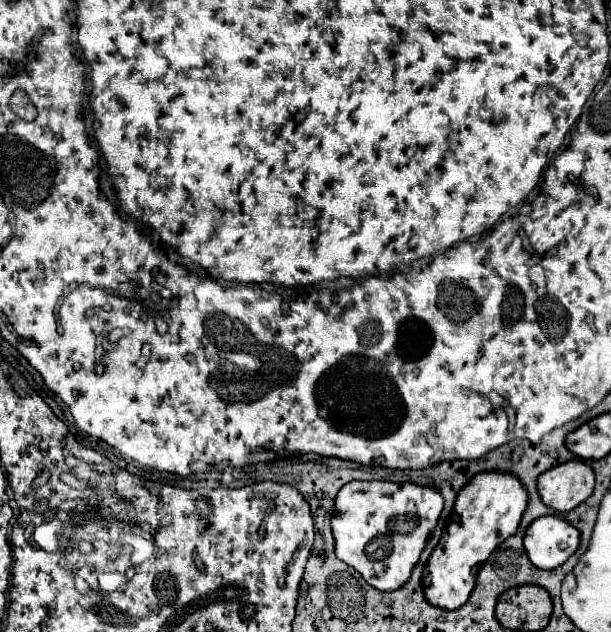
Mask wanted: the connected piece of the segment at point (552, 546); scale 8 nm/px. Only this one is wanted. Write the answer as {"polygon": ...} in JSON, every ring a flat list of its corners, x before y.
{"polygon":[[562,516,536,518,524,536,524,548,530,562,542,570,564,564,580,544,580,530]]}

